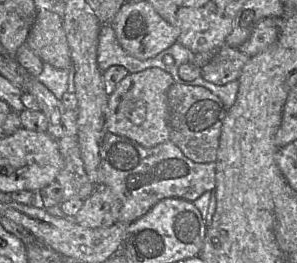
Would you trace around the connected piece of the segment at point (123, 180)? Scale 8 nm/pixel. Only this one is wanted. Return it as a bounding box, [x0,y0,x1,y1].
[98,133,216,223]

